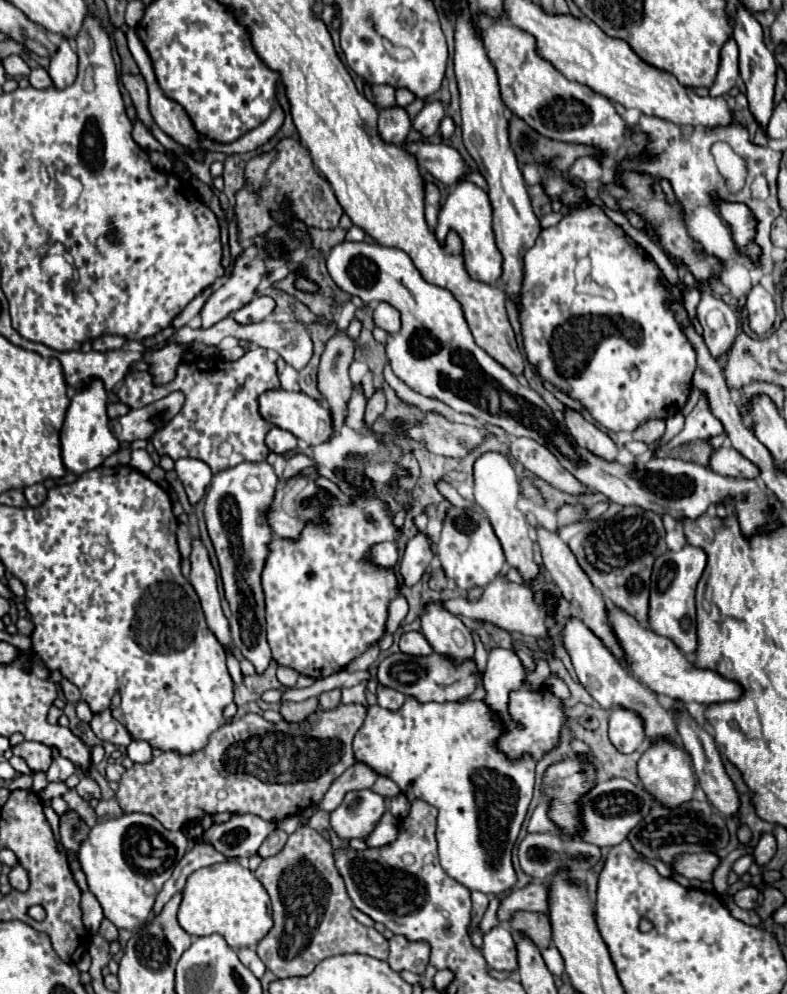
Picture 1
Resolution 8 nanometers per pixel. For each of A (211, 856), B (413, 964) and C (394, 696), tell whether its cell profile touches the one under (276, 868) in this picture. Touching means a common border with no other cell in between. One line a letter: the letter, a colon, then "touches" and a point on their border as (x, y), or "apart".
A: apart
B: touches (388, 948)
C: apart

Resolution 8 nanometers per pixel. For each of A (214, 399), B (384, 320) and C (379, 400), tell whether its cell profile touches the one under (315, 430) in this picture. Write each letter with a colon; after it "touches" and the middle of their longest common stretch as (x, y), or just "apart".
A: touches (258, 405)
B: apart
C: apart

